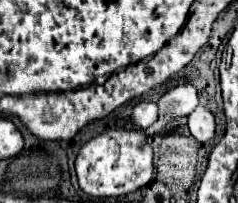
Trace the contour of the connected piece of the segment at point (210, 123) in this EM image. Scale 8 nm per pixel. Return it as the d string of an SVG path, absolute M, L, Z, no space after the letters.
M196 108L190 116L188 116L188 128L192 132L192 136L198 142L208 142L214 138L216 132L216 120L214 114L208 108Z

